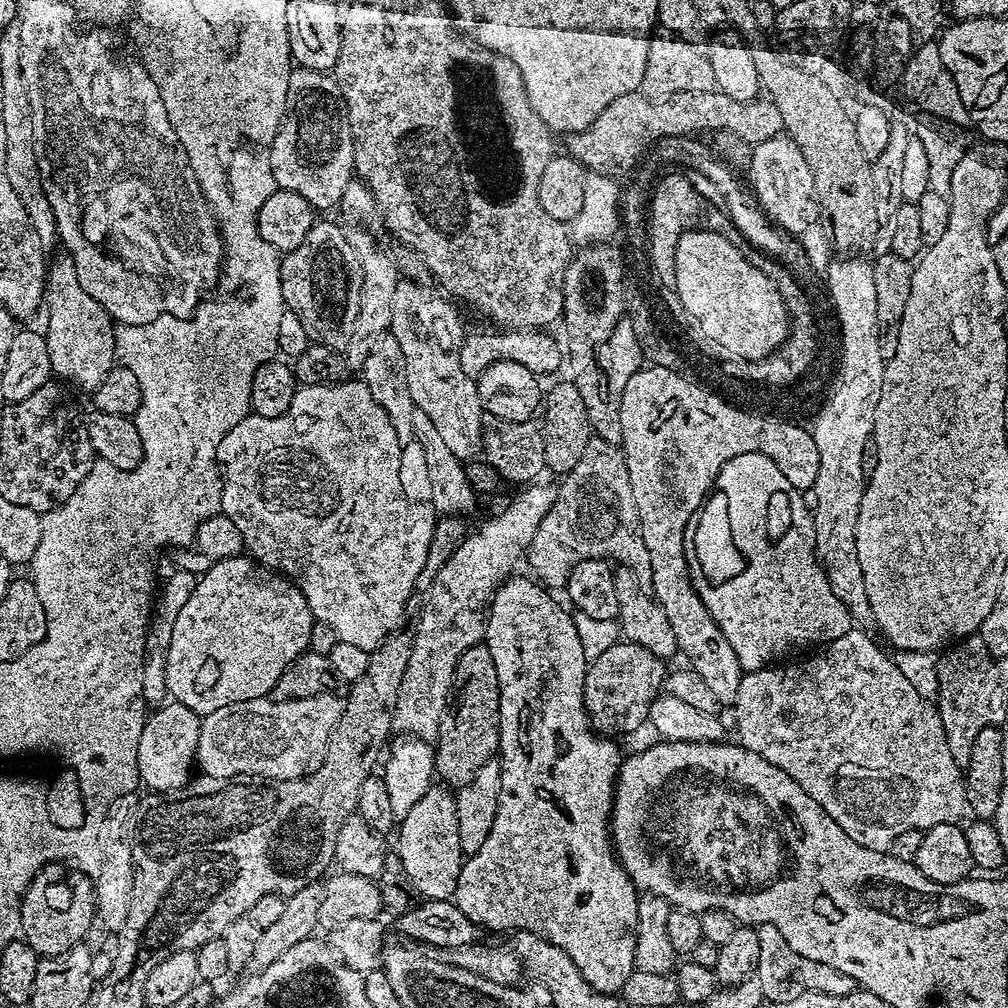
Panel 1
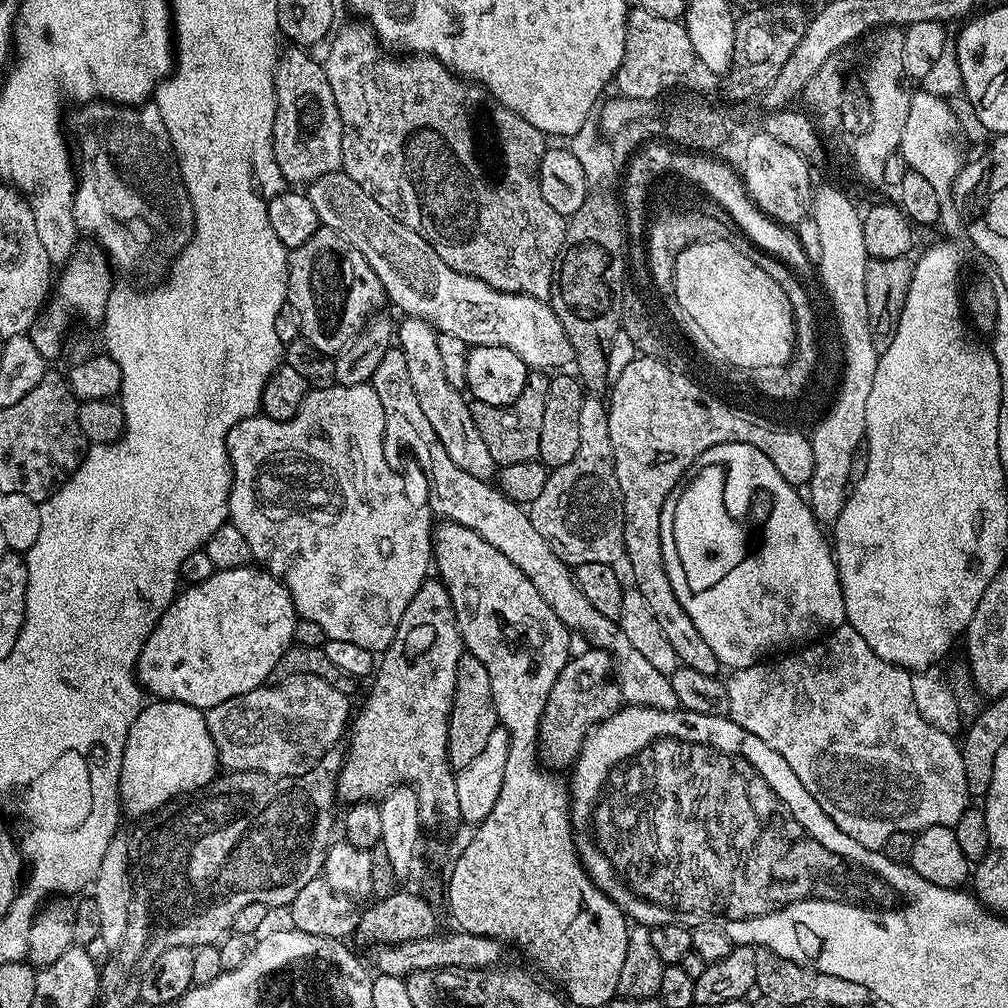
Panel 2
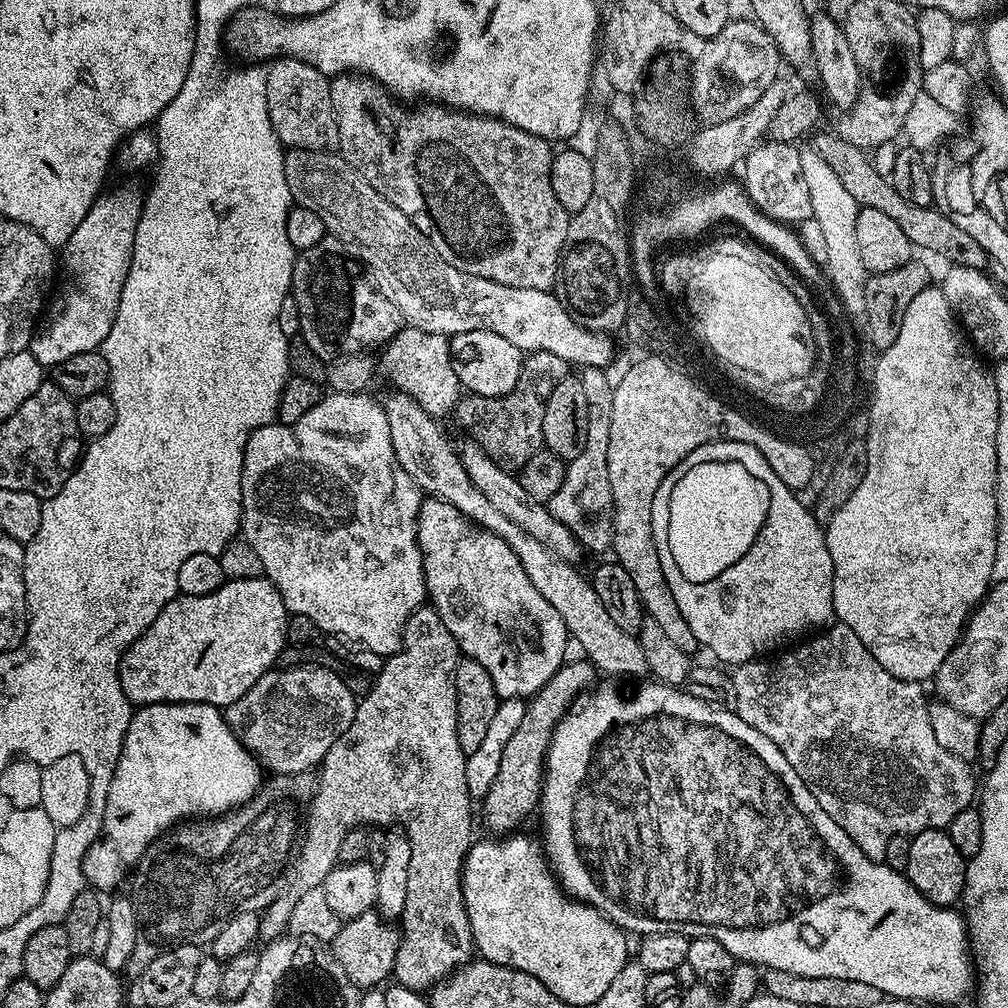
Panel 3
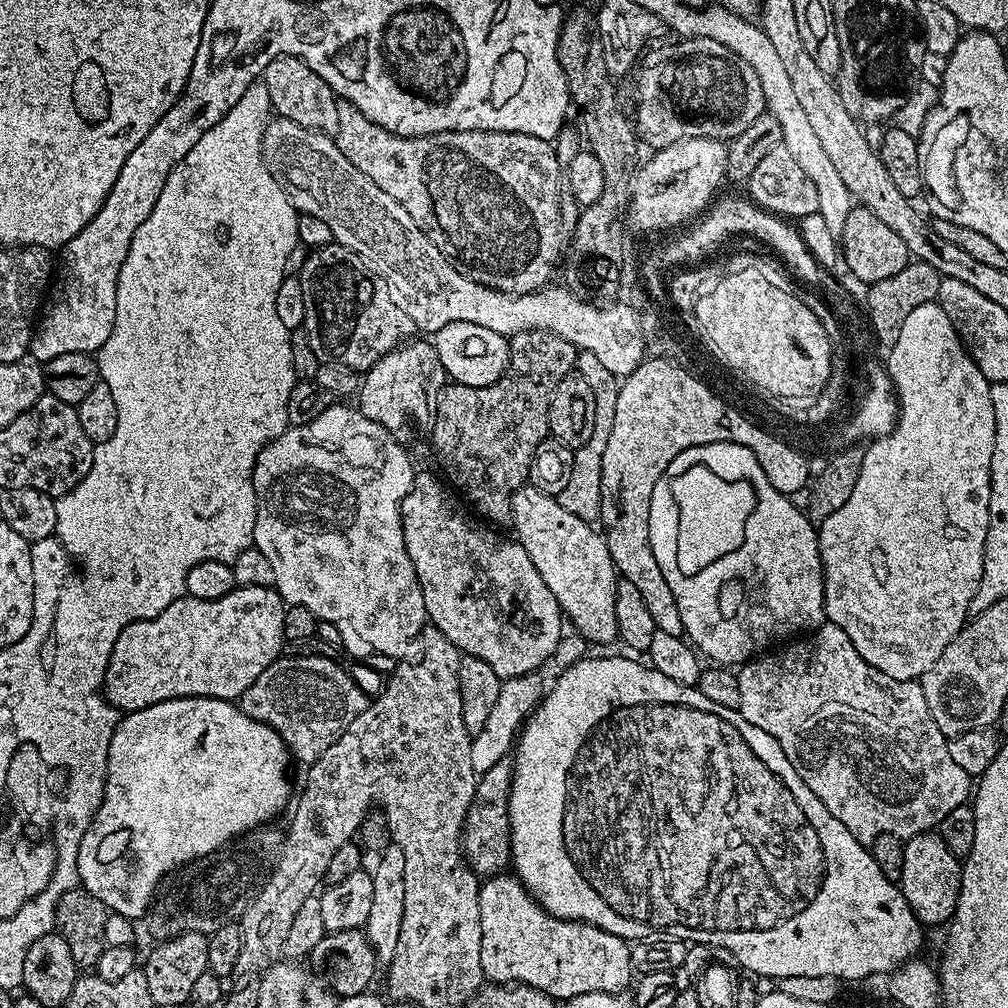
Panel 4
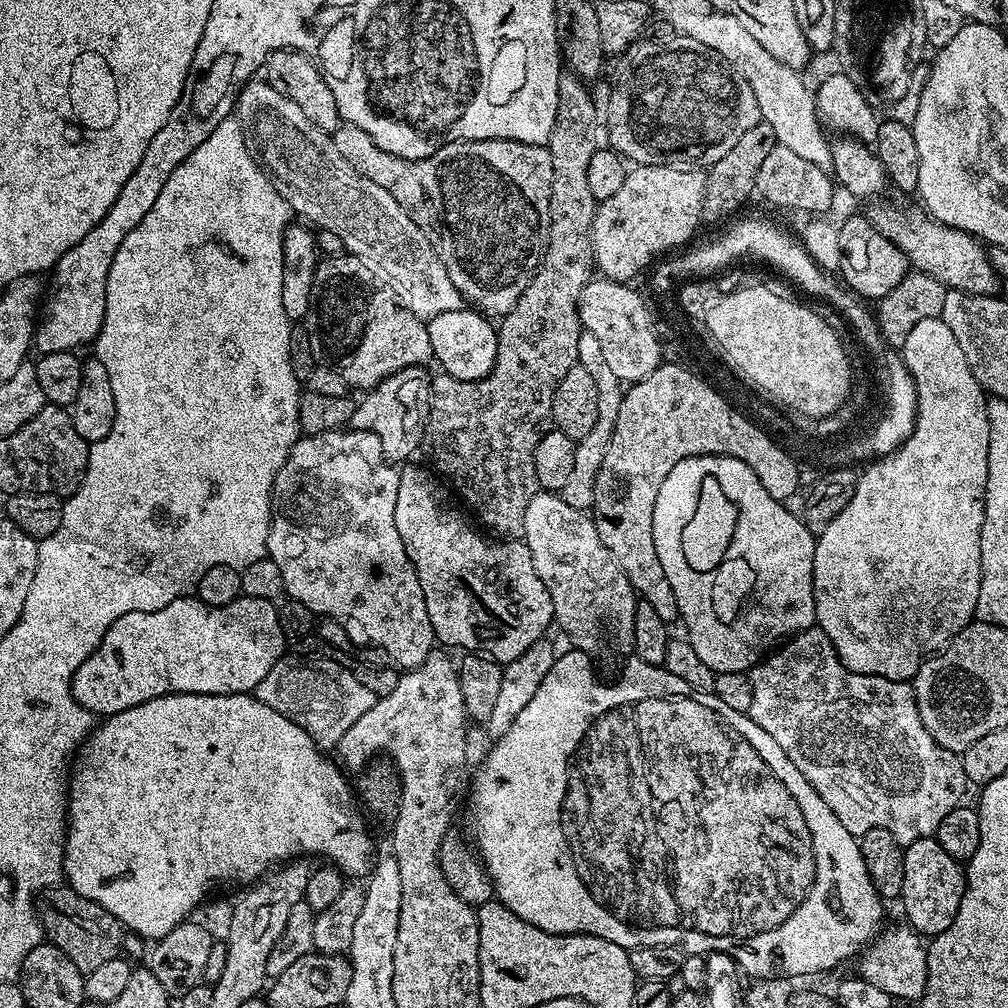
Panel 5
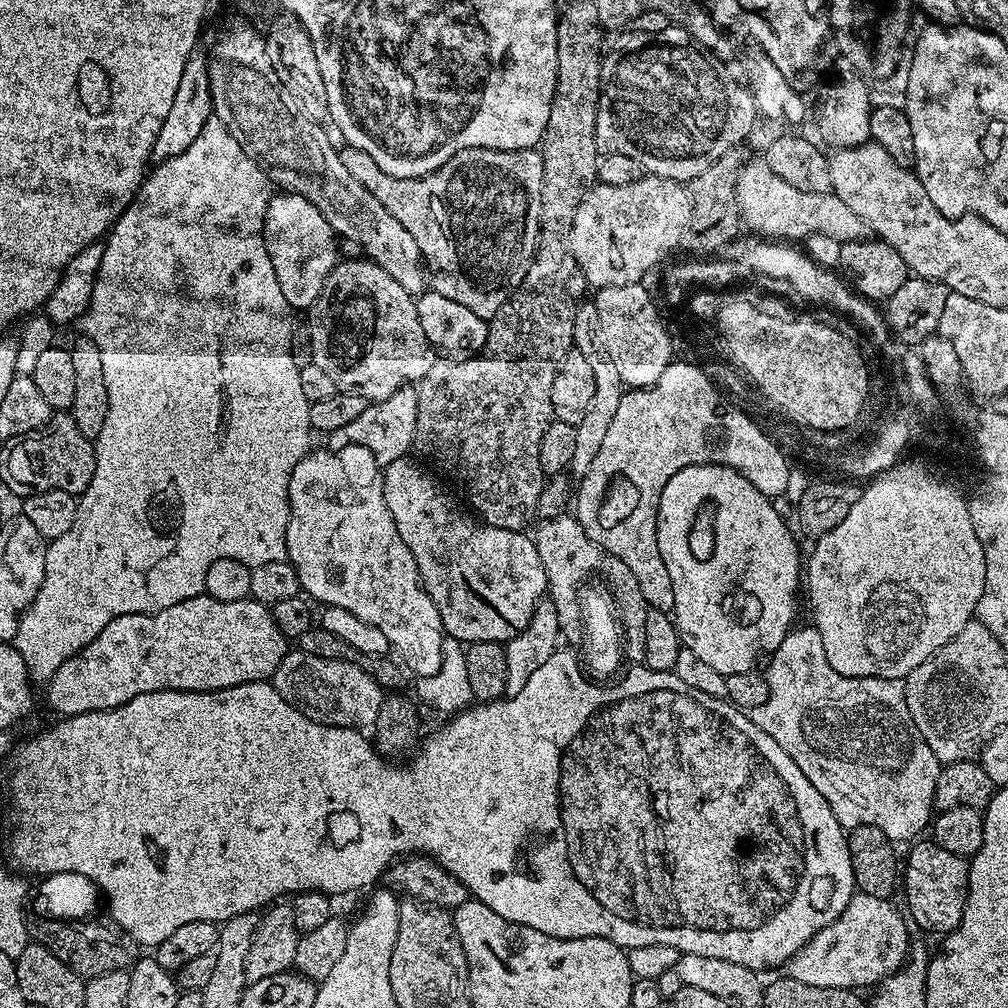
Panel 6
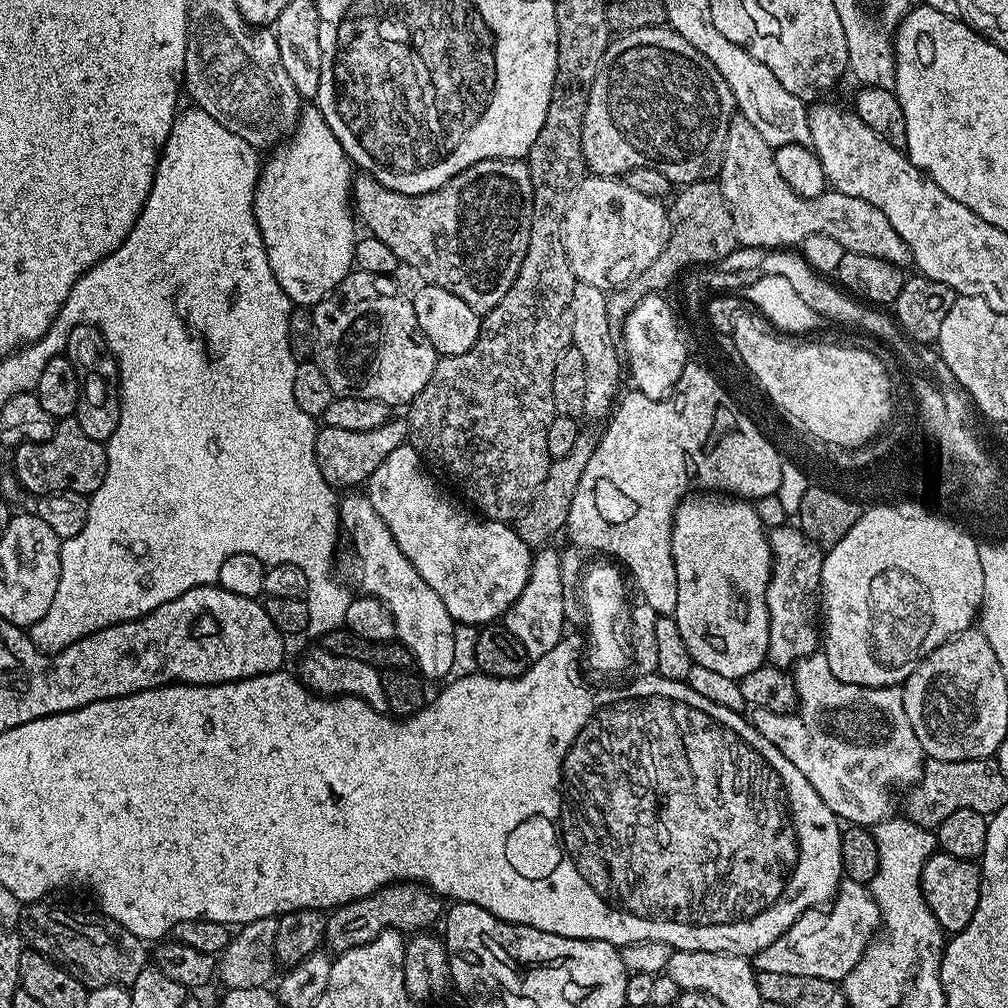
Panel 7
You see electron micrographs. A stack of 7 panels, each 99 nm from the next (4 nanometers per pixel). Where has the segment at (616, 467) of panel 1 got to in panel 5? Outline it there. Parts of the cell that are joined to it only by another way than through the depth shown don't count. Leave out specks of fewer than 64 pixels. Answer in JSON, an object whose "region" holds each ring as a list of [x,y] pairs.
{"region":[[[586,330],[581,331],[578,338],[578,363],[586,370],[590,370],[590,375],[594,377],[594,383],[598,386],[598,418],[594,421],[590,434],[586,434],[586,438],[577,443],[574,450],[574,466],[566,478],[566,486],[560,488],[558,495],[566,502],[570,502],[570,506],[588,510],[592,507],[594,482],[598,478],[598,470],[602,470],[602,458],[606,458],[606,446],[610,446],[610,438],[618,422],[618,410],[624,401],[625,389],[621,380],[614,374],[614,370],[610,370],[606,358],[602,358],[602,345],[598,343],[598,338],[594,338],[594,334]]]}

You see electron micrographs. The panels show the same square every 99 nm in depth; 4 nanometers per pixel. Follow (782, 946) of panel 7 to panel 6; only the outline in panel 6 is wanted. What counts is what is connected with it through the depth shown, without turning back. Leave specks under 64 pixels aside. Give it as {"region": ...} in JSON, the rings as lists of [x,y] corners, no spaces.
{"region":[[[857,890],[840,917],[788,959],[787,979],[806,982],[806,986],[865,990],[893,976],[908,959],[910,924],[905,913],[901,909],[900,913],[892,903],[891,899],[874,898],[874,894]]]}

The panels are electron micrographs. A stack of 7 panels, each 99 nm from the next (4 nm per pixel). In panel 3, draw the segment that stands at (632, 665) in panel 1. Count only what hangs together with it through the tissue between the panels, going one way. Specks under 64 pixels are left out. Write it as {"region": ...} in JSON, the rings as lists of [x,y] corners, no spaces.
{"region":[[[587,659],[564,663],[563,666],[536,691],[536,695],[527,701],[522,723],[514,730],[510,742],[506,742],[506,750],[502,750],[502,763],[498,766],[498,774],[490,785],[490,790],[482,798],[484,804],[484,824],[492,834],[512,834],[516,826],[528,815],[537,811],[540,803],[540,785],[544,781],[544,758],[556,729],[556,723],[566,715],[568,709],[579,701],[582,694],[597,683],[598,670]]]}

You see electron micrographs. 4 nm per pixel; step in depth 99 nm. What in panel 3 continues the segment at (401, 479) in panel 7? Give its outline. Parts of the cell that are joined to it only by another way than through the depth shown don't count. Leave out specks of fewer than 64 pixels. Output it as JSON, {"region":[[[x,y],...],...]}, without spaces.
{"region":[[[433,496],[421,499],[418,518],[416,519],[416,537],[418,538],[418,546],[422,554],[422,566],[424,567],[424,591],[431,607],[435,608],[442,618],[446,630],[450,630],[450,634],[455,638],[456,647],[467,659],[482,662],[482,667],[490,673],[490,679],[494,682],[494,690],[500,695],[501,700],[518,700],[535,696],[536,691],[542,686],[546,686],[546,682],[550,682],[550,678],[554,678],[554,674],[565,663],[563,650],[566,647],[569,635],[558,610],[554,610],[554,606],[550,606],[550,602],[546,602],[546,598],[542,598],[542,594],[538,594],[534,582],[530,582],[530,578],[526,578],[526,570],[522,570],[522,562],[518,558],[518,554],[514,554],[514,550],[502,538],[498,538],[498,534],[481,528],[473,520],[466,518],[458,510],[454,510],[454,506],[450,506],[450,502],[442,502]]]}

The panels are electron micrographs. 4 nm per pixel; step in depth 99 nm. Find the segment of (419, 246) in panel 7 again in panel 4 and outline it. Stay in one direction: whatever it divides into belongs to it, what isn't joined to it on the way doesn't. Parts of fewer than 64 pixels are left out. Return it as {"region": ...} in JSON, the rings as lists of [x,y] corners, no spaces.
{"region":[[[337,99],[336,105],[338,106],[338,130],[334,134],[334,139],[338,150],[342,154],[346,154],[346,158],[354,167],[362,170],[362,174],[366,174],[366,178],[370,178],[370,182],[374,182],[374,186],[386,190],[386,194],[390,194],[390,198],[394,198],[404,207],[406,214],[410,214],[410,218],[414,218],[414,222],[428,235],[430,242],[434,242],[434,246],[438,246],[440,253],[463,276],[478,282],[482,286],[490,286],[494,290],[505,292],[511,296],[521,296],[527,292],[538,292],[551,281],[548,279],[551,278],[552,271],[555,268],[557,271],[558,268],[558,260],[556,264],[556,258],[559,254],[561,257],[562,254],[562,248],[560,252],[560,232],[562,233],[562,225],[560,223],[562,165],[556,157],[555,147],[549,141],[542,138],[534,138],[530,134],[491,132],[490,130],[439,132],[429,136],[399,136],[382,126],[378,126],[374,122],[370,122],[370,118],[366,118],[366,114],[362,114],[362,110],[358,110],[358,106],[354,106],[349,100]]]}

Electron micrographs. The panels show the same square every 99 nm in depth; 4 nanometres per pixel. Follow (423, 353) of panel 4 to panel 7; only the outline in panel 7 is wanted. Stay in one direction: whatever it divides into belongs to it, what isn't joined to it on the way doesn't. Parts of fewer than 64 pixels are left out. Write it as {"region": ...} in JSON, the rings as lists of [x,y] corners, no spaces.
{"region":[[[390,418],[374,430],[338,430],[321,427],[316,433],[316,461],[322,478],[333,488],[343,489],[343,484],[363,485],[382,466],[390,450],[398,450],[409,439],[408,425],[403,419]]]}

